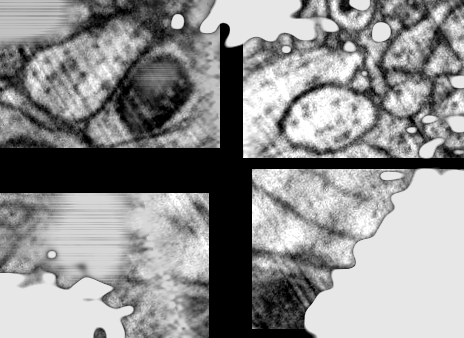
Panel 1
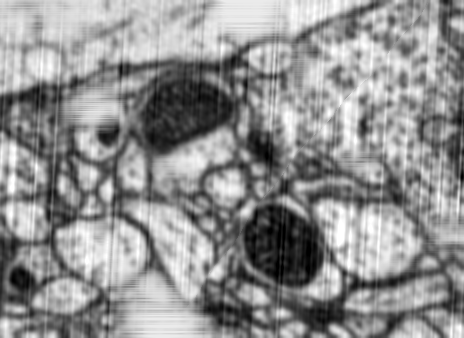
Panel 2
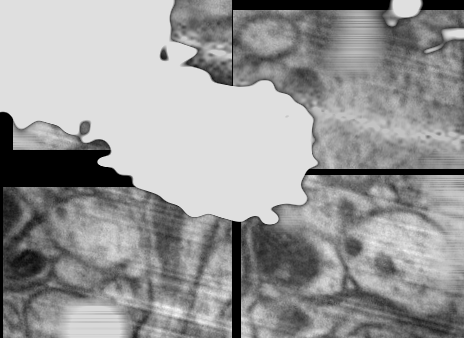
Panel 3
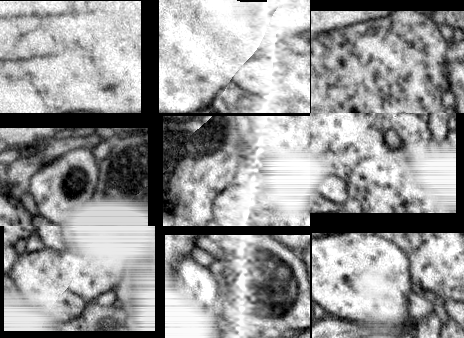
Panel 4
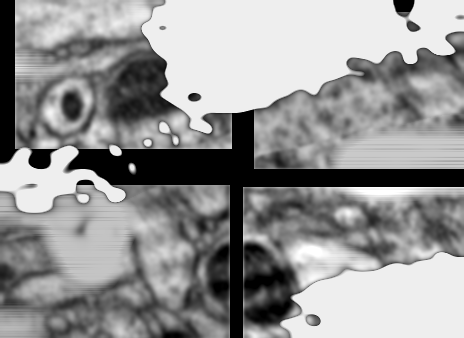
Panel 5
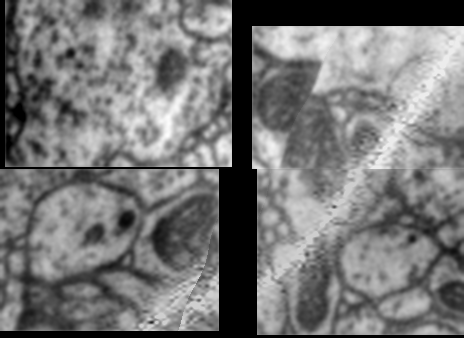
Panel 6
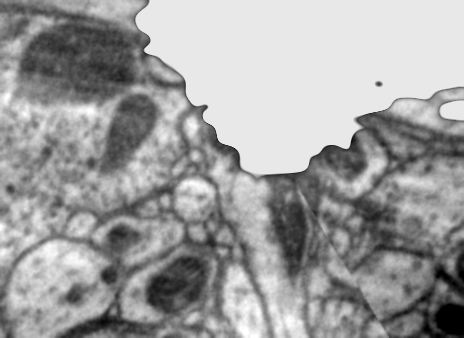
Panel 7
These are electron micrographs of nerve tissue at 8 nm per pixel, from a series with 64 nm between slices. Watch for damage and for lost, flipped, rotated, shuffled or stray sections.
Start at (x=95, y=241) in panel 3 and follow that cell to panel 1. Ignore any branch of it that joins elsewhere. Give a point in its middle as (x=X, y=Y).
(x=329, y=118)

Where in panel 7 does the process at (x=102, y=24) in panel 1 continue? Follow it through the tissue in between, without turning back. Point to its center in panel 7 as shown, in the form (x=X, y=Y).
(x=60, y=286)

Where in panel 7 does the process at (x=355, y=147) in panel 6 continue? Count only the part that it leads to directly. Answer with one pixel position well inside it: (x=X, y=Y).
(x=349, y=154)

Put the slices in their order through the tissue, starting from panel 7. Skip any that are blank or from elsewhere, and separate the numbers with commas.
7, 3, 6, 4, 2, 5, 1

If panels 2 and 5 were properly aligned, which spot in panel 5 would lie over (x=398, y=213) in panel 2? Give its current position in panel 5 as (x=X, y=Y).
(x=374, y=262)

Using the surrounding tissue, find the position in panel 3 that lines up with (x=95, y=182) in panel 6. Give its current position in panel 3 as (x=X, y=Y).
(x=385, y=209)

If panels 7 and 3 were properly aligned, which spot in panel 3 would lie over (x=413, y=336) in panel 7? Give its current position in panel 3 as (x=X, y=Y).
(x=63, y=283)

